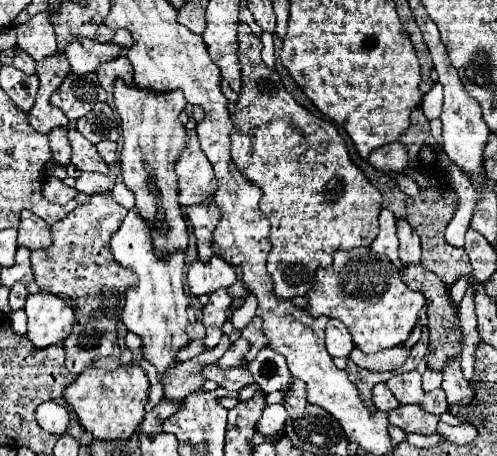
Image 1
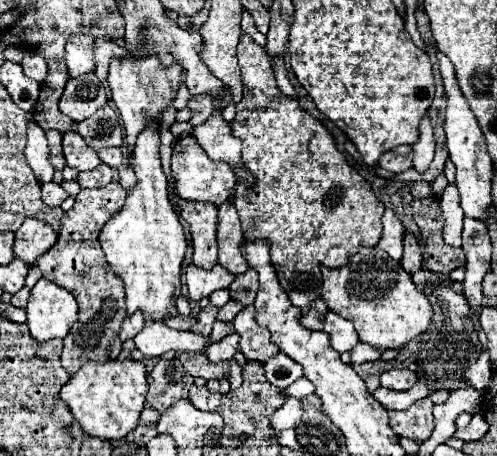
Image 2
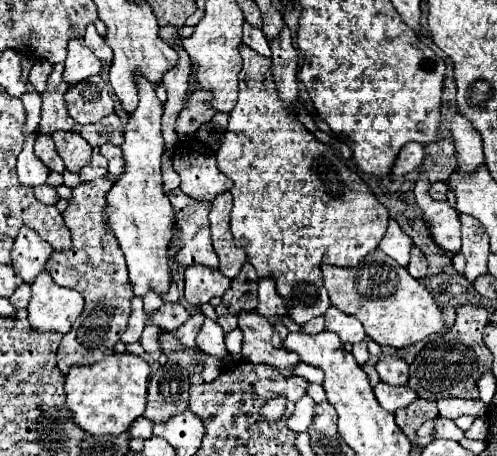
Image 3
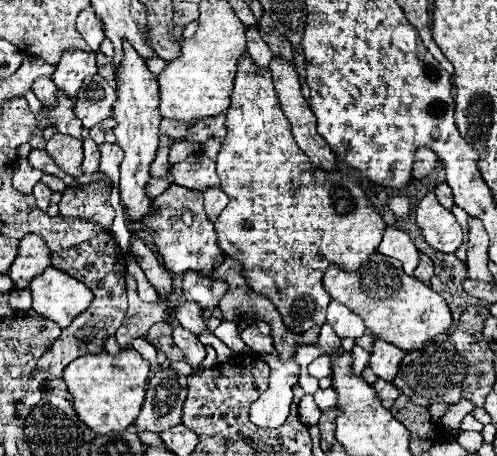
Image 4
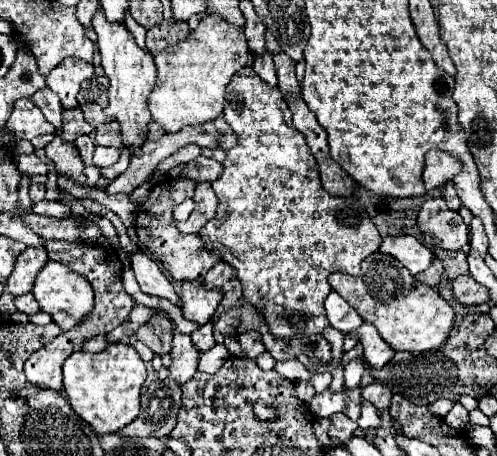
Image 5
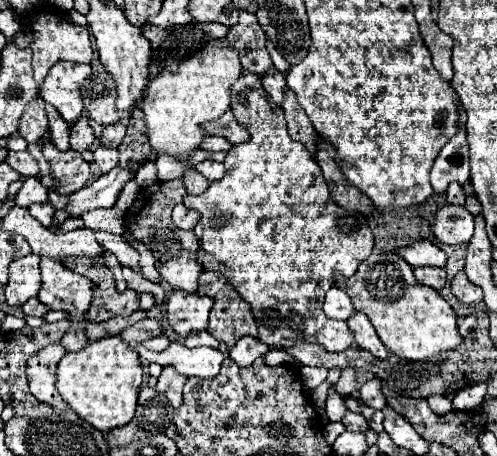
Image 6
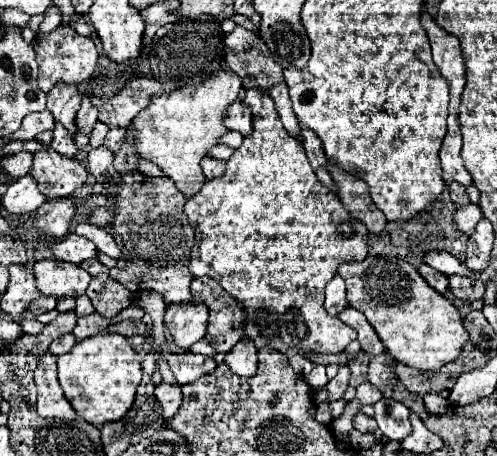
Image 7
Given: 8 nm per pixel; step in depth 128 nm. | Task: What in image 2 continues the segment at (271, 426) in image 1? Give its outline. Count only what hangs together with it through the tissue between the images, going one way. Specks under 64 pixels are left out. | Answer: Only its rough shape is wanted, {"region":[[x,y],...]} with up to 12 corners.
{"region":[[288,398],[272,416],[272,428],[292,428],[302,416],[298,398]]}

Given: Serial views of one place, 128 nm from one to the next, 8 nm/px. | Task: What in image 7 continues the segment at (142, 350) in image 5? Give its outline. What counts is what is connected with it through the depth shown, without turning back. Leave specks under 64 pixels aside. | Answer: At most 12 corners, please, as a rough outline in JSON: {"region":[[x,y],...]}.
{"region":[[168,354],[168,366],[178,382],[194,382],[214,372],[210,356]]}

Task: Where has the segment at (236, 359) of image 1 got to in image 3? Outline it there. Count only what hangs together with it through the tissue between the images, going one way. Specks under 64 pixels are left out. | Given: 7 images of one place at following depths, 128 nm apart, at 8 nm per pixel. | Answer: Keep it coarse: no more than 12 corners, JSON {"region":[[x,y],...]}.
{"region":[[206,318],[196,338],[204,354],[222,360],[228,352],[222,332],[214,320]]}

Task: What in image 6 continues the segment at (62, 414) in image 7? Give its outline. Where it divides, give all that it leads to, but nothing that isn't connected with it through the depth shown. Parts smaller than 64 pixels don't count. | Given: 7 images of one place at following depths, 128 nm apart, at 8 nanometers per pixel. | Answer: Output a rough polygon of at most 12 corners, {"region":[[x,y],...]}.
{"region":[[60,342],[26,362],[30,392],[52,408],[68,408],[56,390]]}

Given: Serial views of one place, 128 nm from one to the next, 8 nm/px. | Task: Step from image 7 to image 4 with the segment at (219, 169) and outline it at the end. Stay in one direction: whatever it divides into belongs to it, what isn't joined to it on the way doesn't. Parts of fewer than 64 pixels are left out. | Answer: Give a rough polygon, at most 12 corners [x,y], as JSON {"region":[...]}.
{"region":[[204,152],[174,164],[174,182],[204,192],[220,186],[216,164]]}

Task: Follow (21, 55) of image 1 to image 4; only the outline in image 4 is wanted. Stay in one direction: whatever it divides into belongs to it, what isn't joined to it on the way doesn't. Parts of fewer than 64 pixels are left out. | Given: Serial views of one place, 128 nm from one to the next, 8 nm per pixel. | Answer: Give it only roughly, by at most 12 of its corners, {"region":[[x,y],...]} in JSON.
{"region":[[48,76],[36,78],[34,94],[42,104],[54,104],[56,84]]}

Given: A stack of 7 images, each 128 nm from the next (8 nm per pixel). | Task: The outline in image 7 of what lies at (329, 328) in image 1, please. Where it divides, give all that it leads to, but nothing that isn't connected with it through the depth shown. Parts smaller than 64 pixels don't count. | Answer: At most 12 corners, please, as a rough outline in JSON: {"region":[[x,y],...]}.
{"region":[[334,276],[326,286],[324,306],[338,316],[346,306],[344,280]]}

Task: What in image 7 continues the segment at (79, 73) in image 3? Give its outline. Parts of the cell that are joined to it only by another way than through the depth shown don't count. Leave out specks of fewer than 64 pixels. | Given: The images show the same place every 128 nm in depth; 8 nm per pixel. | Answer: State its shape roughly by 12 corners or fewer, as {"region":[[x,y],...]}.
{"region":[[58,82],[48,92],[48,110],[70,134],[82,94]]}

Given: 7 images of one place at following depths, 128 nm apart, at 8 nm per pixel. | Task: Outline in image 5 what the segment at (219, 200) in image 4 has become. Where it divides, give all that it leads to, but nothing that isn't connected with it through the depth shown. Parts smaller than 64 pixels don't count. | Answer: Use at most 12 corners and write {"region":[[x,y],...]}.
{"region":[[210,184],[196,186],[196,208],[186,221],[182,232],[198,233],[216,216],[218,198]]}

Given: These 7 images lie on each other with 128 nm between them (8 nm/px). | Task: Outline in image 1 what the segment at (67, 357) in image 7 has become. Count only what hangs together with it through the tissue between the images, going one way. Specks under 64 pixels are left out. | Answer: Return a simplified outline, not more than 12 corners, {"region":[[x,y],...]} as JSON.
{"region":[[138,364],[86,368],[64,400],[98,440],[128,440],[144,418]]}

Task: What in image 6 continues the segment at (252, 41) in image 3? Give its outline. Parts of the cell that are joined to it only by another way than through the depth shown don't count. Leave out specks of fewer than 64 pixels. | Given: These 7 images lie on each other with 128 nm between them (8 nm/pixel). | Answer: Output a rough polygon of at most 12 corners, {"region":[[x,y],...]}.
{"region":[[270,68],[262,86],[276,106],[284,100],[284,74]]}

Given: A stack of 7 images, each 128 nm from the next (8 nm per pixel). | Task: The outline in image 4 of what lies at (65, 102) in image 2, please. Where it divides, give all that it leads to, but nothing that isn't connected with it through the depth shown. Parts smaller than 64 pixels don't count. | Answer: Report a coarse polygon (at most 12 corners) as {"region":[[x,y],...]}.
{"region":[[100,74],[76,94],[74,116],[84,128],[112,116],[114,88]]}

